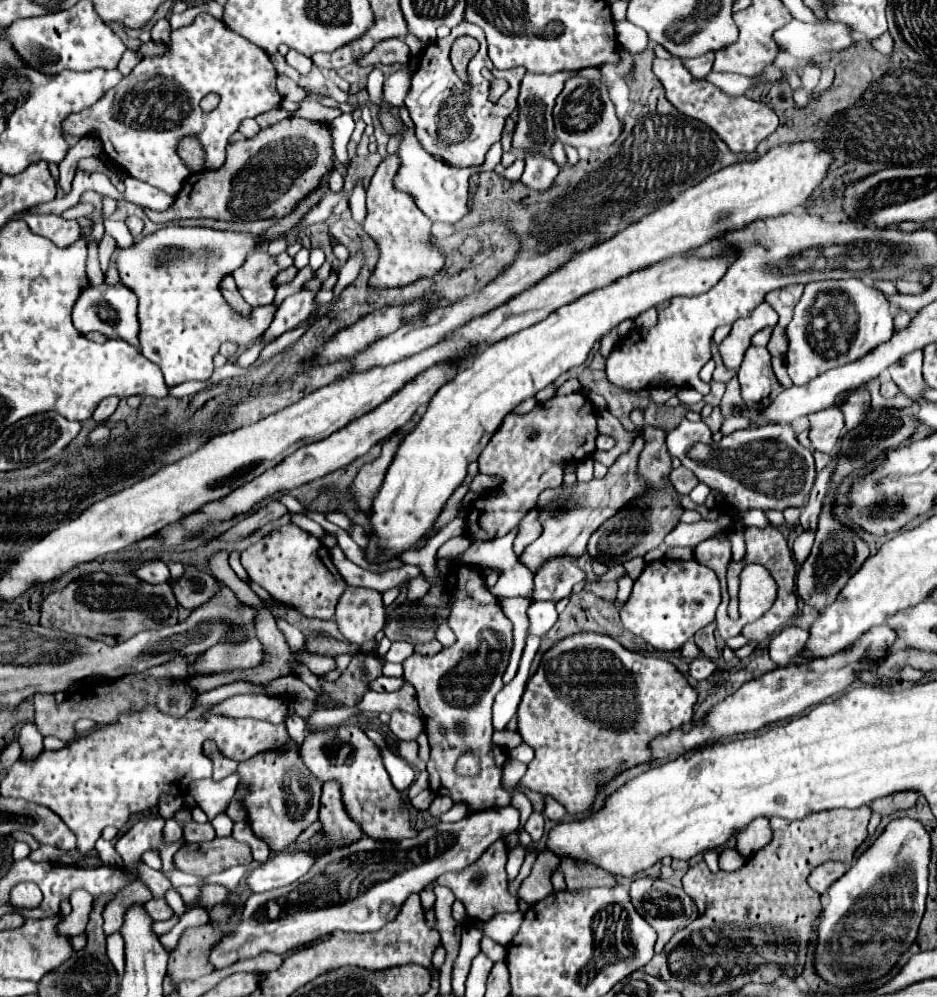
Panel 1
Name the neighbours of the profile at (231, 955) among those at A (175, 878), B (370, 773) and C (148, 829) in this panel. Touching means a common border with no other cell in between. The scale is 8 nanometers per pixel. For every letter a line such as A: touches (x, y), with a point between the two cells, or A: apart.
A: apart
B: touches (392, 840)
C: apart

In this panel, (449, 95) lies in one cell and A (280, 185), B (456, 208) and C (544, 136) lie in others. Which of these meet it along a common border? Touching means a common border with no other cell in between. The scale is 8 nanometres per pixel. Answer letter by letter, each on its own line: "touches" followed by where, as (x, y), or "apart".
A: apart
B: touches (444, 161)
C: touches (519, 90)

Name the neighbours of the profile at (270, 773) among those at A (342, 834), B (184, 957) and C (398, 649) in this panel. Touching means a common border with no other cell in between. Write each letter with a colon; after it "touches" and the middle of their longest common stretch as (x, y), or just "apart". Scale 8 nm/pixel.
A: touches (319, 801)
B: apart
C: apart

